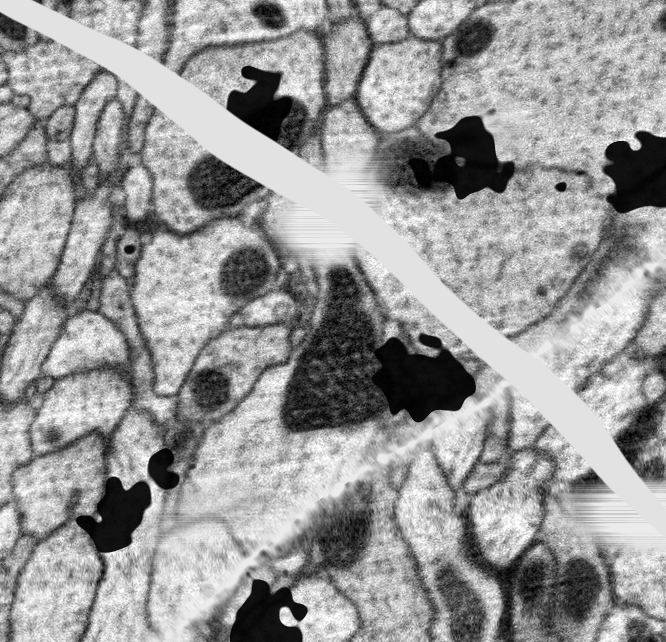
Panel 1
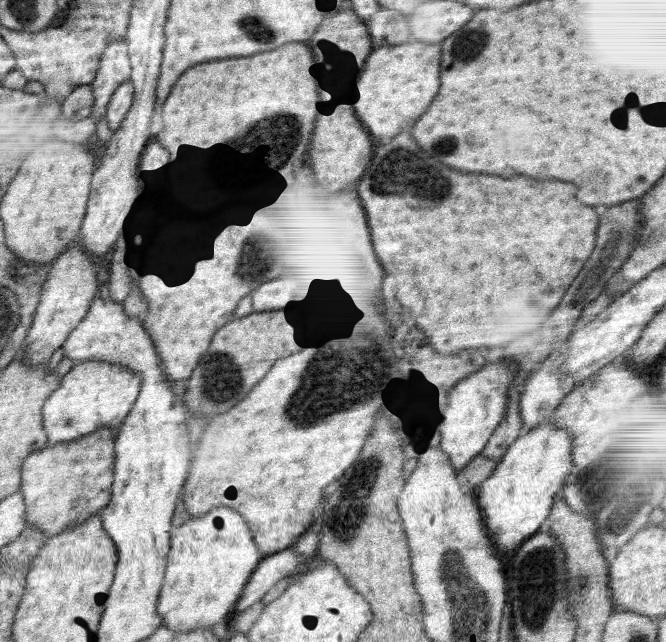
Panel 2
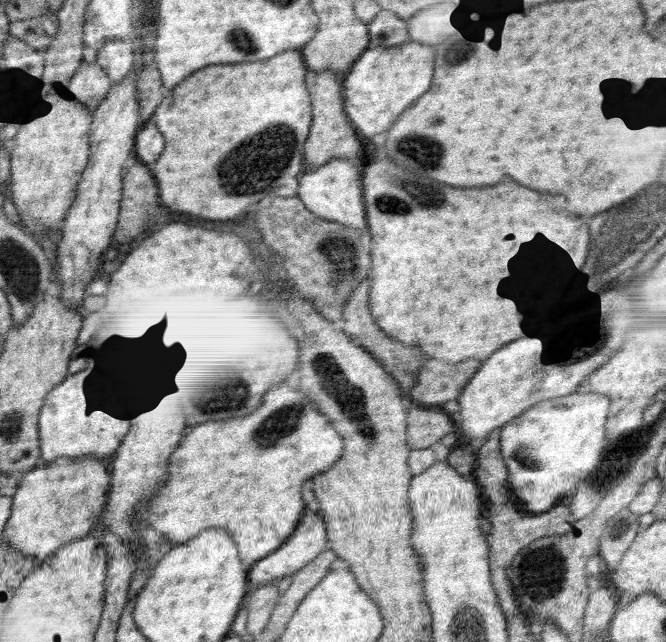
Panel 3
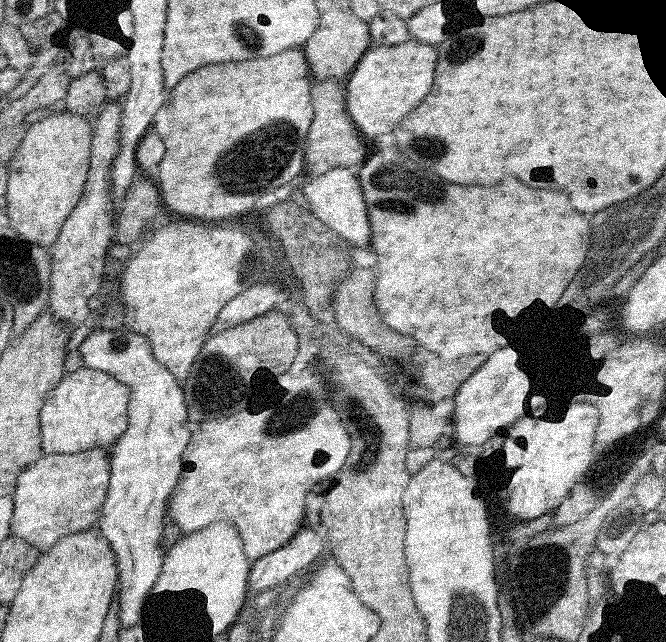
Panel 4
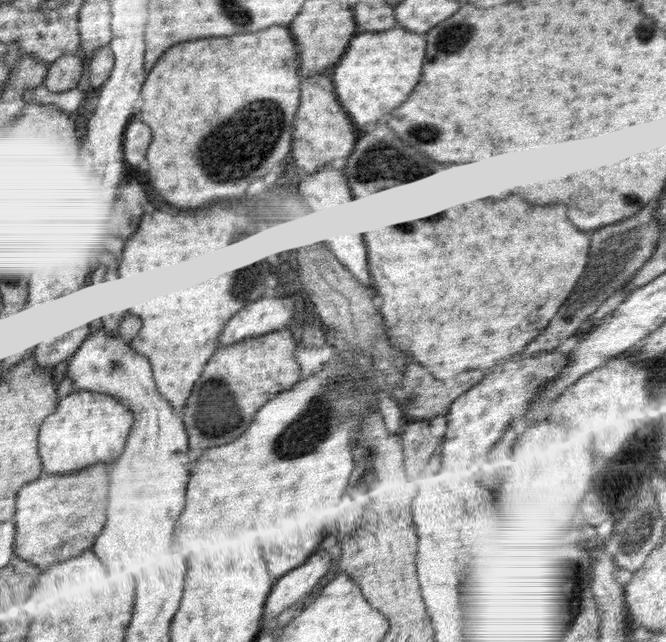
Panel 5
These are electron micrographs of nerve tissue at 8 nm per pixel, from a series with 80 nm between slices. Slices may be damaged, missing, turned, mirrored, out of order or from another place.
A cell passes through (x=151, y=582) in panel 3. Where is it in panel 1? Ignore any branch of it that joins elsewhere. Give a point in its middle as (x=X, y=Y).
(x=200, y=570)

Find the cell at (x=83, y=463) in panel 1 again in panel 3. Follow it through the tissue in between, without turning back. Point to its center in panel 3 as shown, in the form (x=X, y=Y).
(x=79, y=485)

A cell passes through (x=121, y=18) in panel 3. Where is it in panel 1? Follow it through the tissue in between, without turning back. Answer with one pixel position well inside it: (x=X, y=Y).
(x=104, y=88)

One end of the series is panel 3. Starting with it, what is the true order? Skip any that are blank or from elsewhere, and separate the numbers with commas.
3, 4, 5, 2, 1

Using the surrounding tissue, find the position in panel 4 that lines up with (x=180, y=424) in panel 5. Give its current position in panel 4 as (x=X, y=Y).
(x=182, y=395)

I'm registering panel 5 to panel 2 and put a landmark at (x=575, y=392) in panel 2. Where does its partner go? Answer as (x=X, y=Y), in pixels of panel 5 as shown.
(x=567, y=401)

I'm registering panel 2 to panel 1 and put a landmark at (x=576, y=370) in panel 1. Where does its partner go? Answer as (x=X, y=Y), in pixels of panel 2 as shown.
(x=559, y=390)

